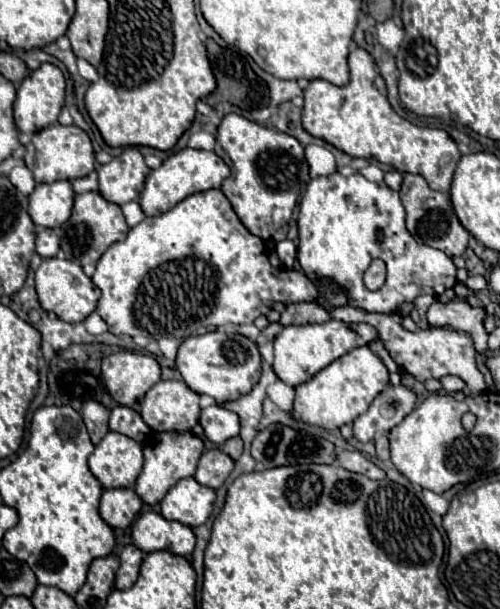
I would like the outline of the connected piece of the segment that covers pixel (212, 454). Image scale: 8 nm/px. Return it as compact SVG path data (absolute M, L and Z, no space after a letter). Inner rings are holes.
M213 448L213 450L203 452L195 478L203 486L219 488L227 480L227 476L231 474L233 468L235 468L235 460L229 454L225 454L223 450Z

